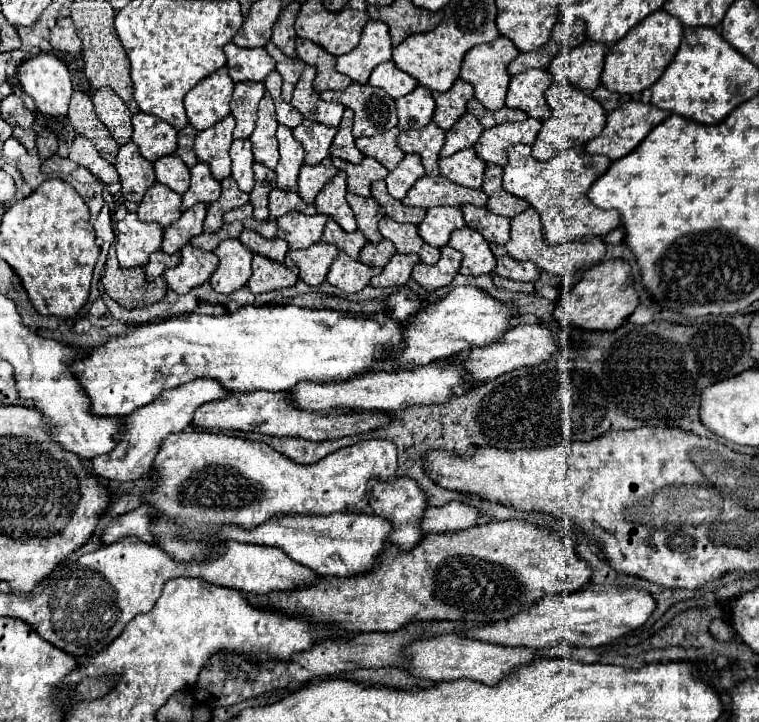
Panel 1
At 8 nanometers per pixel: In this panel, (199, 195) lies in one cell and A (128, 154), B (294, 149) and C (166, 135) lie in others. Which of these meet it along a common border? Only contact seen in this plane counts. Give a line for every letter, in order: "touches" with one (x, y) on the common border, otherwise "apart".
A: apart
B: apart
C: apart

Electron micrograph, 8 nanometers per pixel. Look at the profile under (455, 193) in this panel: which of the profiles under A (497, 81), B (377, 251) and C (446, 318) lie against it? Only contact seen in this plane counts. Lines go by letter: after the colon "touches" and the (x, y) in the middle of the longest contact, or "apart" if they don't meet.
A: apart
B: apart
C: apart

